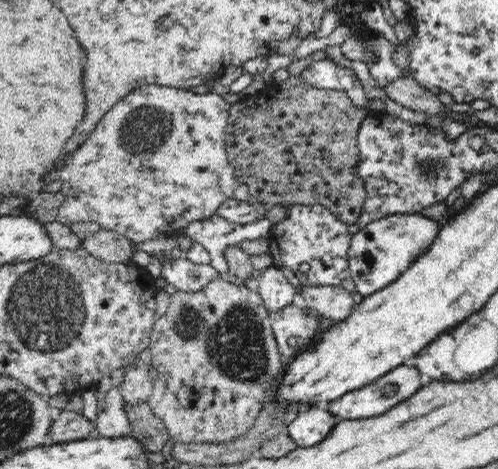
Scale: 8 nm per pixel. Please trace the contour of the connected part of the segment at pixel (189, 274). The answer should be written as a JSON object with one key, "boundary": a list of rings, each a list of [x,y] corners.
{"boundary":[[[177,252],[150,253],[160,263],[160,276],[177,290],[191,293],[199,292],[209,281],[220,275],[217,270],[209,264],[193,263],[191,258]]]}

